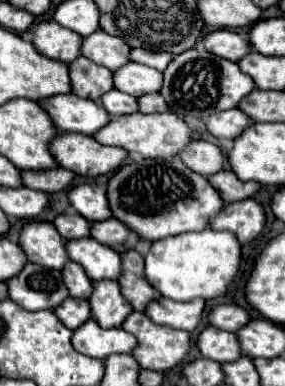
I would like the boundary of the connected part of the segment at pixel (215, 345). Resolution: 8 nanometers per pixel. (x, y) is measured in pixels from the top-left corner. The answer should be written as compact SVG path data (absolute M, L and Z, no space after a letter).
M207 326L197 336L197 348L205 358L215 360L219 364L233 362L233 360L241 358L241 348L239 348L239 342L237 342L235 334L217 330L213 326Z

